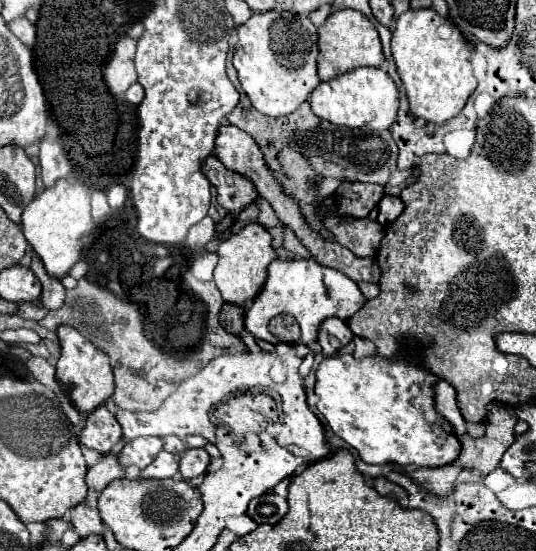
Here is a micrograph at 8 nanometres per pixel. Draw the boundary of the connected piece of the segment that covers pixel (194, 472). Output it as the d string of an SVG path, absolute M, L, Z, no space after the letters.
M186 449L180 455L180 475L184 481L200 477L210 465L210 455L206 449Z

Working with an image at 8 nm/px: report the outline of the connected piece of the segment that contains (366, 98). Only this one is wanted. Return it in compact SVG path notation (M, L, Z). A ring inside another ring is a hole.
M358 67L330 81L322 81L312 91L310 105L320 119L326 119L334 125L356 127L366 131L382 131L382 129L390 129L390 125L396 121L400 93L396 89L396 83L390 79L390 75L384 69Z

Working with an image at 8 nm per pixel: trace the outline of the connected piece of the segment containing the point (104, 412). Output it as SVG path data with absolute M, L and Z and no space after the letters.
M106 403L86 415L86 423L80 433L82 445L106 455L120 439L122 439L122 427Z

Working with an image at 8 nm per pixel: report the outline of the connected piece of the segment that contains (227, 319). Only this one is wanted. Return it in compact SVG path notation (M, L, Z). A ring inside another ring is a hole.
M224 303L218 317L220 317L222 329L232 333L232 335L238 335L244 329L244 309L240 305Z

